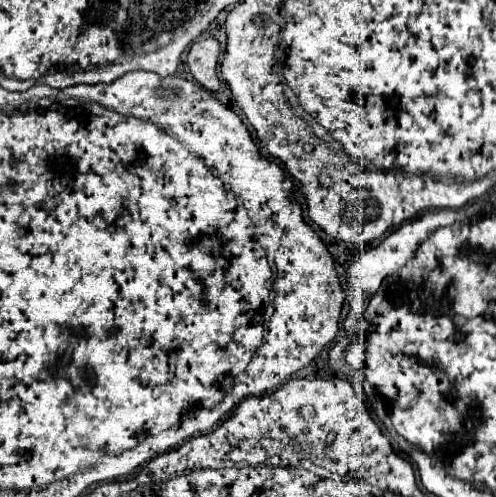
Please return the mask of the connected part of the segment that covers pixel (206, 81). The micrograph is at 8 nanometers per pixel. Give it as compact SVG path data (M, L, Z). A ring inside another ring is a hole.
M205 37L201 41L195 41L187 55L189 71L209 91L219 89L219 79L217 79L219 51L221 51L219 41L215 37Z

